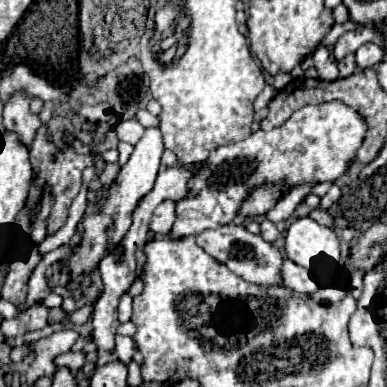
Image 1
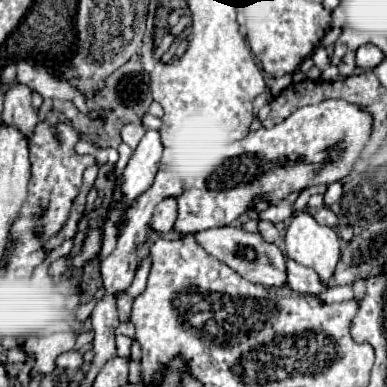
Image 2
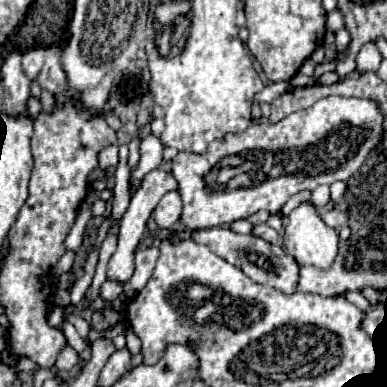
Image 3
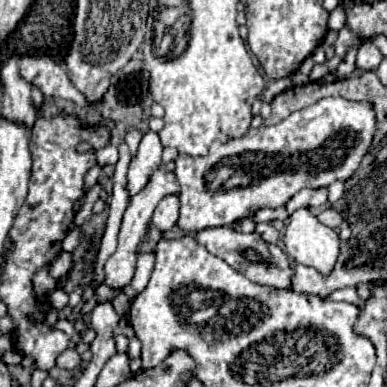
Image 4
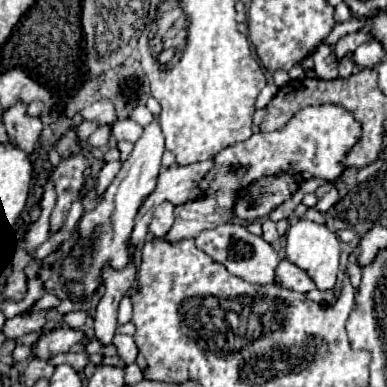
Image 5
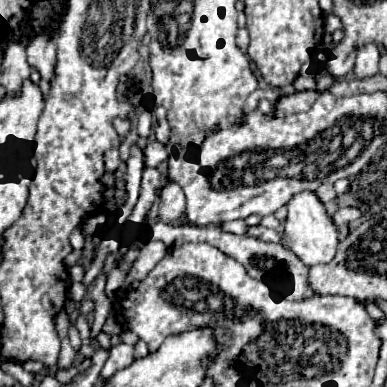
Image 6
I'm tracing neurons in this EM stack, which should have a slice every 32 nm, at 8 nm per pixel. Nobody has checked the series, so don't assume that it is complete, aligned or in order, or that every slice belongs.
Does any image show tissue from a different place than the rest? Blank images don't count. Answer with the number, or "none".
none

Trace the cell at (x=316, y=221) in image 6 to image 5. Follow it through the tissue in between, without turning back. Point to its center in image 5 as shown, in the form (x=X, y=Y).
(x=309, y=246)

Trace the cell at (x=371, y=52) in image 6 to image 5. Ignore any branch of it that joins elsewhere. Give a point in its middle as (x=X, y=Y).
(x=369, y=55)

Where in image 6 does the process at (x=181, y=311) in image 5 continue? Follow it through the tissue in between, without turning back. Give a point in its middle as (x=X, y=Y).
(x=329, y=345)

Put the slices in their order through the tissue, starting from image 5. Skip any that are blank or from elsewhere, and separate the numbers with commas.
5, 1, 2, 4, 3, 6

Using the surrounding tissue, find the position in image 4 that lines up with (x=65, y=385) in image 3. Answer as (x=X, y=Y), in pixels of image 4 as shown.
(x=65, y=385)

